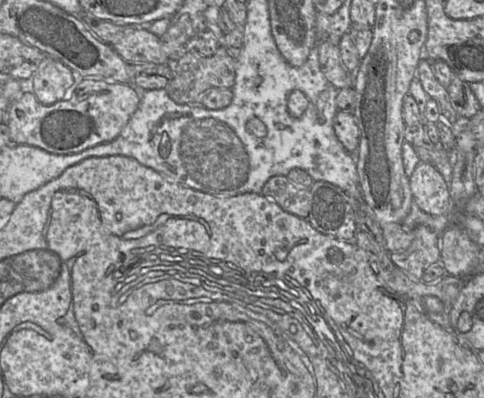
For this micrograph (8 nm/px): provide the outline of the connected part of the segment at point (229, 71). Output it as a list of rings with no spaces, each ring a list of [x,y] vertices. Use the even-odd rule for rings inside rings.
[[[219,46],[213,56],[202,56],[192,49],[175,62],[171,63],[173,78],[166,87],[169,97],[178,104],[200,104],[202,96],[212,88],[231,89],[235,82],[235,59],[225,47]]]

